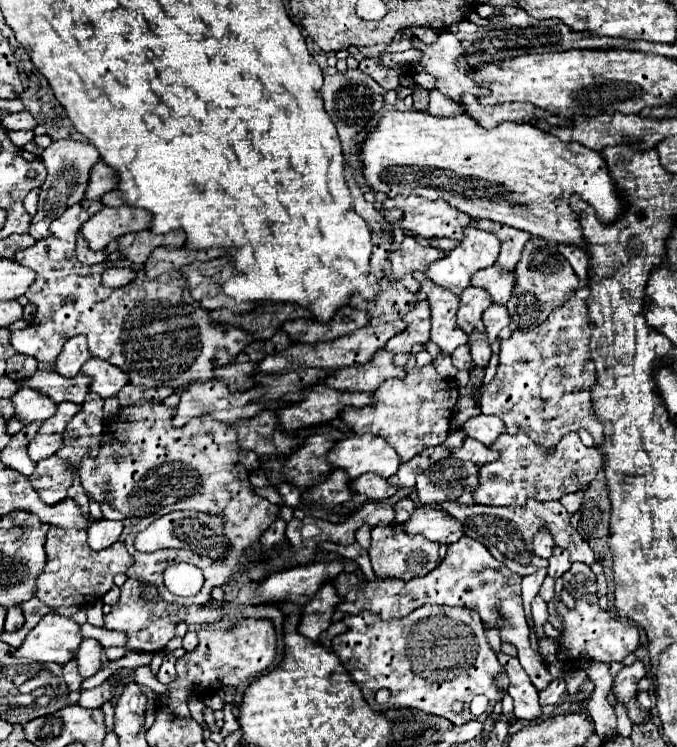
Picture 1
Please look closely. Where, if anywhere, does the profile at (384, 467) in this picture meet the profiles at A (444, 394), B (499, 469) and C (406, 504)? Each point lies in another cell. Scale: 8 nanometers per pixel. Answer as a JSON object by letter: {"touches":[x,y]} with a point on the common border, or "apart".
{"A":{"touches":[383,439]},"B":"apart","C":"apart"}

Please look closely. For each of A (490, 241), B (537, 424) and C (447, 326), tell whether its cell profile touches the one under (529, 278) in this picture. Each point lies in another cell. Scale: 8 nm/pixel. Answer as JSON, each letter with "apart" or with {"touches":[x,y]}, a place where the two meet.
{"A":"apart","B":{"touches":[549,314]},"C":"apart"}

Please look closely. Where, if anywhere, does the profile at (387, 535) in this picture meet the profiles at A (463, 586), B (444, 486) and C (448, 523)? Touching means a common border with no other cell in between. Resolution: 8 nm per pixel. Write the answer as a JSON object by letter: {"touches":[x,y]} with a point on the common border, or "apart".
{"A":{"touches":[409,579]},"B":"apart","C":{"touches":[417,534]}}

